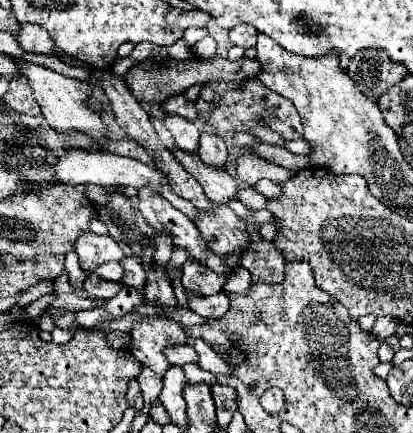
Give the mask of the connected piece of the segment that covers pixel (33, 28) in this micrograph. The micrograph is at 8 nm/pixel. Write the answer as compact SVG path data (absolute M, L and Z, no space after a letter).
M20 23L16 39L24 51L50 55L56 47L52 39L48 39L48 33L40 25L32 25L32 23Z

